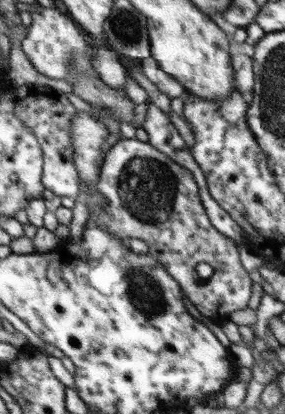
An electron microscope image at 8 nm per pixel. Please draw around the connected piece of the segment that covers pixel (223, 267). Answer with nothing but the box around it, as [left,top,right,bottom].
[97,137,252,324]

